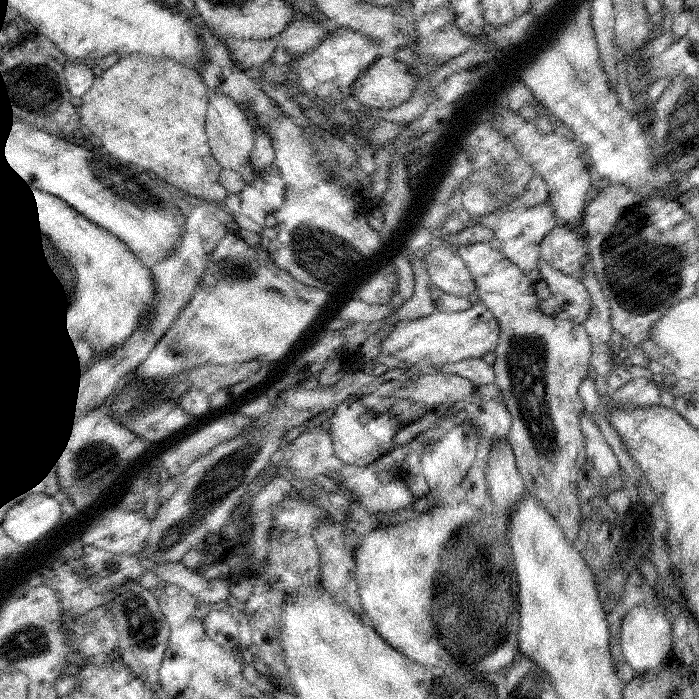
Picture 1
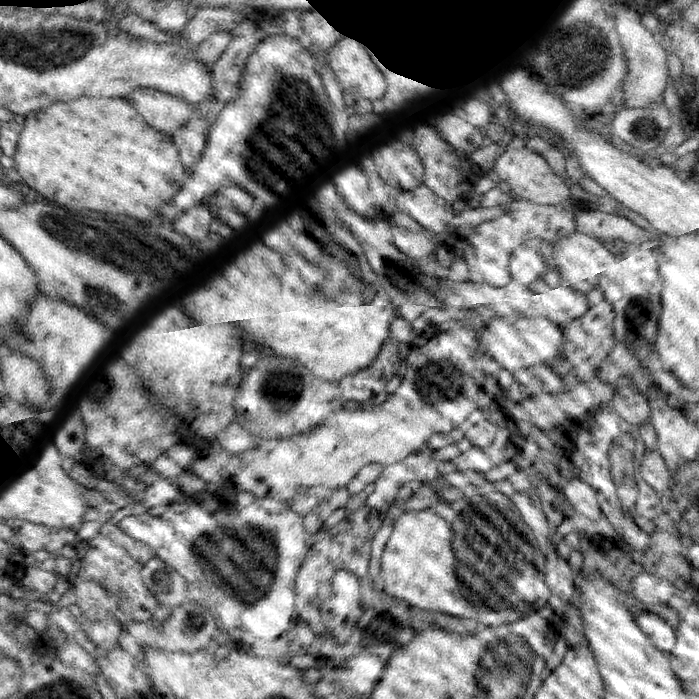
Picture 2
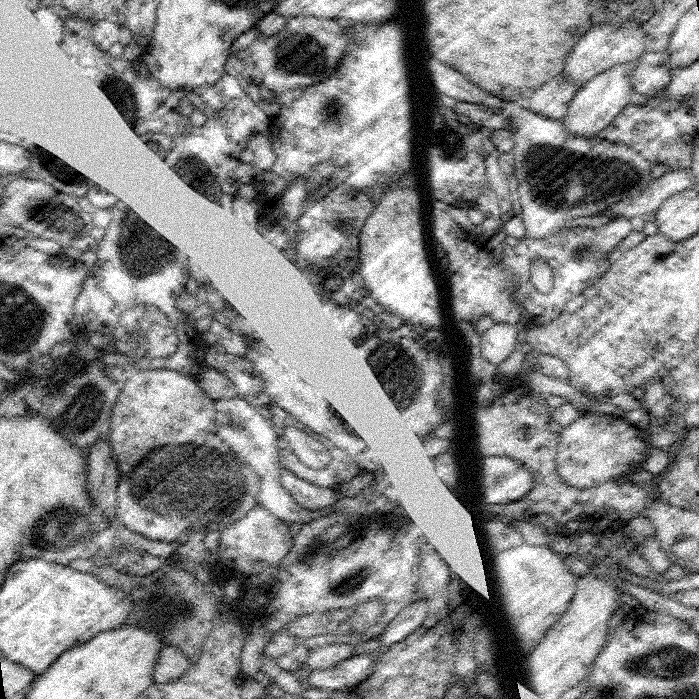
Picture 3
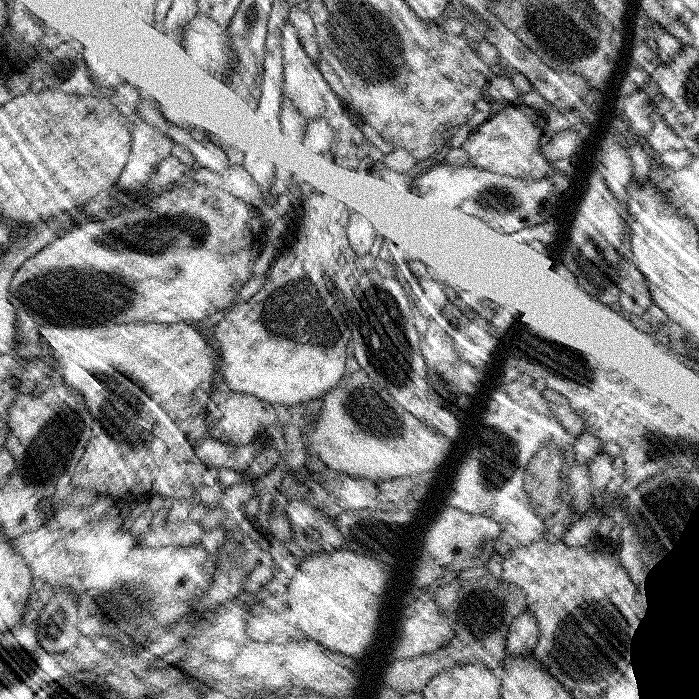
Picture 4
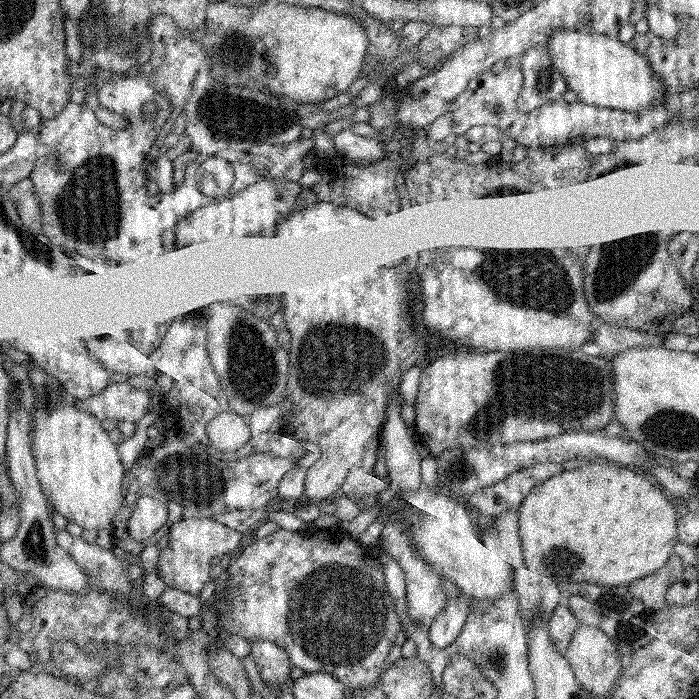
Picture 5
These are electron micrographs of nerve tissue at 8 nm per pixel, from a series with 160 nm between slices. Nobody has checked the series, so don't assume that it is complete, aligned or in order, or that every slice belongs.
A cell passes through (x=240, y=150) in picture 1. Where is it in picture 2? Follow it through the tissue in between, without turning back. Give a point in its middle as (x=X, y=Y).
(x=166, y=112)

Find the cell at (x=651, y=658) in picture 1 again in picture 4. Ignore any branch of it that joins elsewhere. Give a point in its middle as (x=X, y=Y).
(x=522, y=637)

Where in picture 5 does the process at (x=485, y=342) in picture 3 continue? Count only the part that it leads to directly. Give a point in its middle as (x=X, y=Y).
(x=326, y=476)

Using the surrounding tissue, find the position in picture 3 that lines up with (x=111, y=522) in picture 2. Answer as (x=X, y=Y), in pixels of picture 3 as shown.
(x=185, y=95)

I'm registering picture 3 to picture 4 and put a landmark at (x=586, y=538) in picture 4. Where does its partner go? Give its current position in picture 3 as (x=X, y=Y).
(x=251, y=691)

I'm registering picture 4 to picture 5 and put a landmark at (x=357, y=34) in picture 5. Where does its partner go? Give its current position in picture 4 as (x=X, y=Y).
(x=314, y=656)

